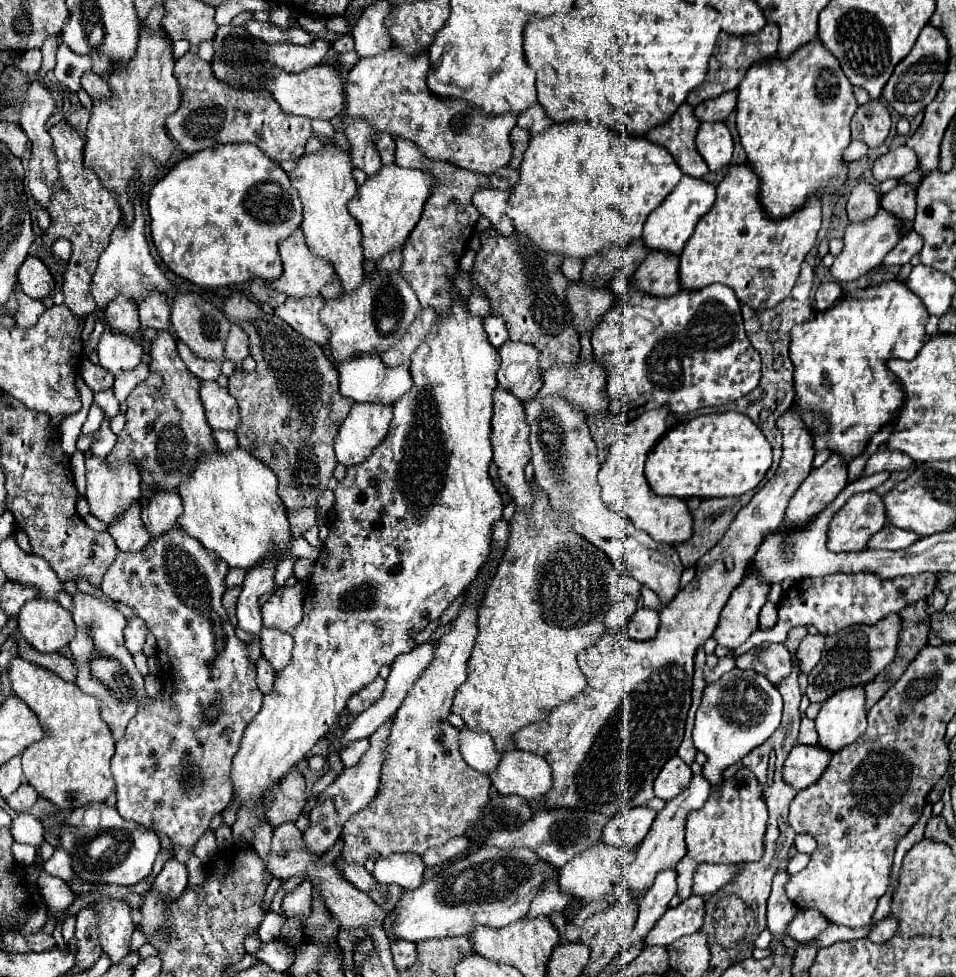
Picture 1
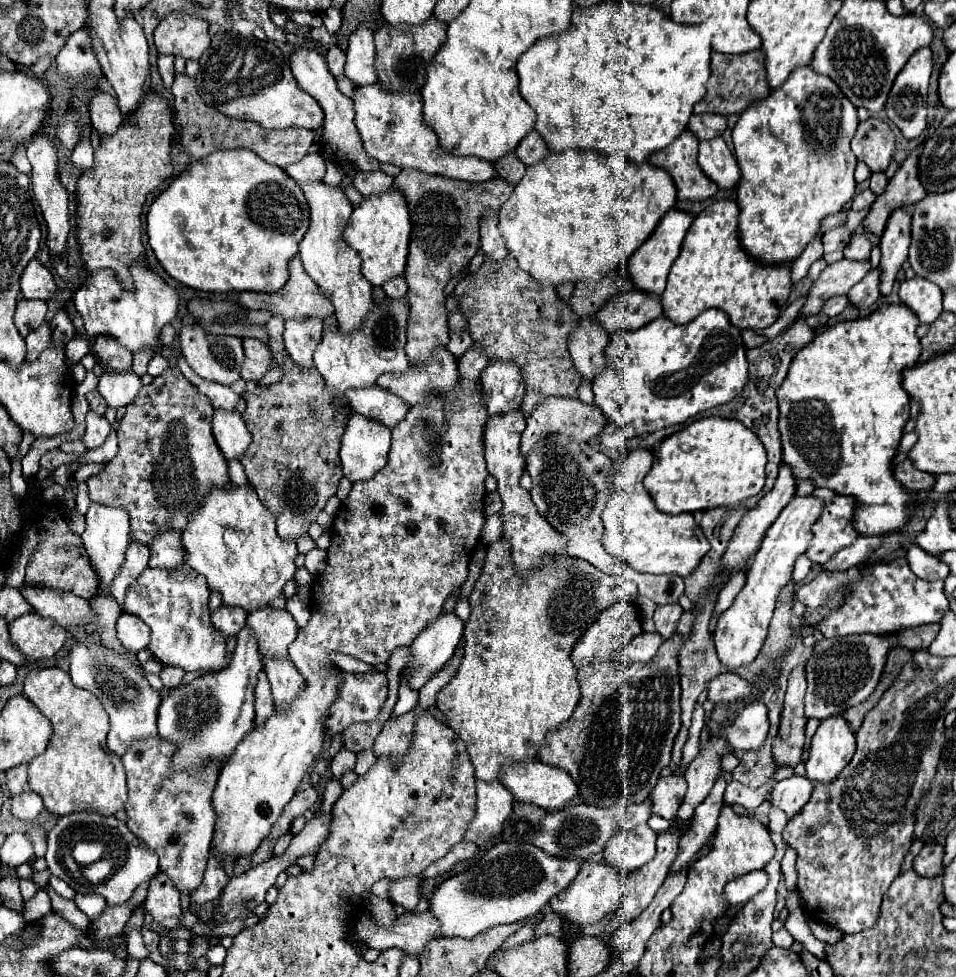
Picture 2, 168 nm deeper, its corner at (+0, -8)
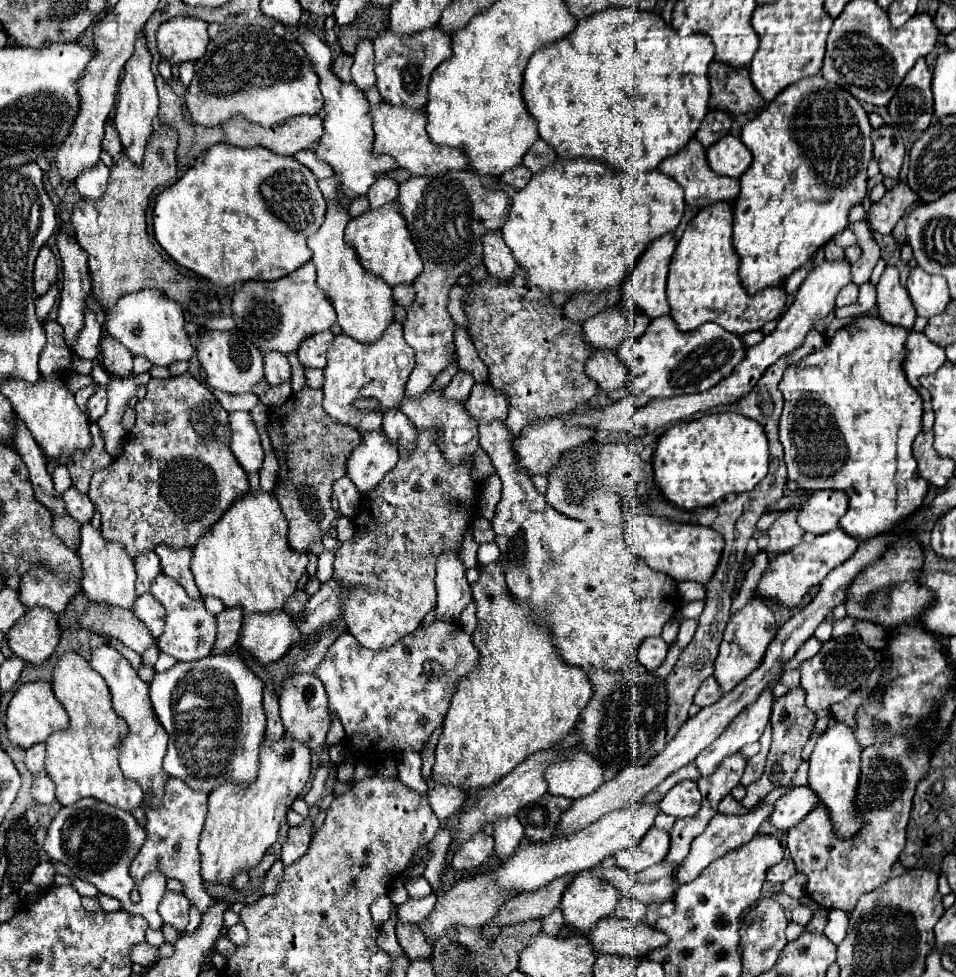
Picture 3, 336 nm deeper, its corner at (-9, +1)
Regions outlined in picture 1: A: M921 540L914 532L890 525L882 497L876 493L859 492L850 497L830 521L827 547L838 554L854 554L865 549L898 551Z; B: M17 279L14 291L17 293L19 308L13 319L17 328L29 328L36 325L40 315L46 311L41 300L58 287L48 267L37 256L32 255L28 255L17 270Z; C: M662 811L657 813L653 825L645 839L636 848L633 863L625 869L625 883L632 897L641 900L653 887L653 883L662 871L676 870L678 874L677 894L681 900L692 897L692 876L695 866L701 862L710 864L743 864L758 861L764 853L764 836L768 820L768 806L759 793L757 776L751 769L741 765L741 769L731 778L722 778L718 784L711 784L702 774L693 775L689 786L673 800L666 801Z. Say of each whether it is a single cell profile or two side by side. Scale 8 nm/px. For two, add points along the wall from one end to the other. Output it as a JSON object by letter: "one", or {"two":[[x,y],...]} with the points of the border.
{"A":{"two":[[888,522],[868,540],[866,545],[868,547]]},"B":{"two":[[19,284],[24,292],[32,298],[40,300]]},"C":{"two":[[712,784],[703,804],[687,815],[684,834],[685,854],[677,863],[676,869]]}}

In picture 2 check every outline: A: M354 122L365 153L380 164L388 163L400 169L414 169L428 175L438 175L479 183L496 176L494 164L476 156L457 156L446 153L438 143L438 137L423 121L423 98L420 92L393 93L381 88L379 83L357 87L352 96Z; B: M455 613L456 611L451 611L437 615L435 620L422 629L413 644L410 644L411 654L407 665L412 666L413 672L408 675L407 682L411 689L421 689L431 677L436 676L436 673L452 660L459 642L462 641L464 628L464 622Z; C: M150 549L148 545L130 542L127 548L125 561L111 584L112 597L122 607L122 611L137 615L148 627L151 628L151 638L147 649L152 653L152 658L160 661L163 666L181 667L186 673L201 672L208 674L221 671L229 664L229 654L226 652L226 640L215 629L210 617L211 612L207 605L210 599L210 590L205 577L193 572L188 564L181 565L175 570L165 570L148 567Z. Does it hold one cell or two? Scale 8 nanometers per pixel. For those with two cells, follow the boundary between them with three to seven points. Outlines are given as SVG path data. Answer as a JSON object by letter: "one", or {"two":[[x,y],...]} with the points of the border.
{"A":"one","B":"one","C":{"two":[[148,567],[126,590],[122,607]]}}

